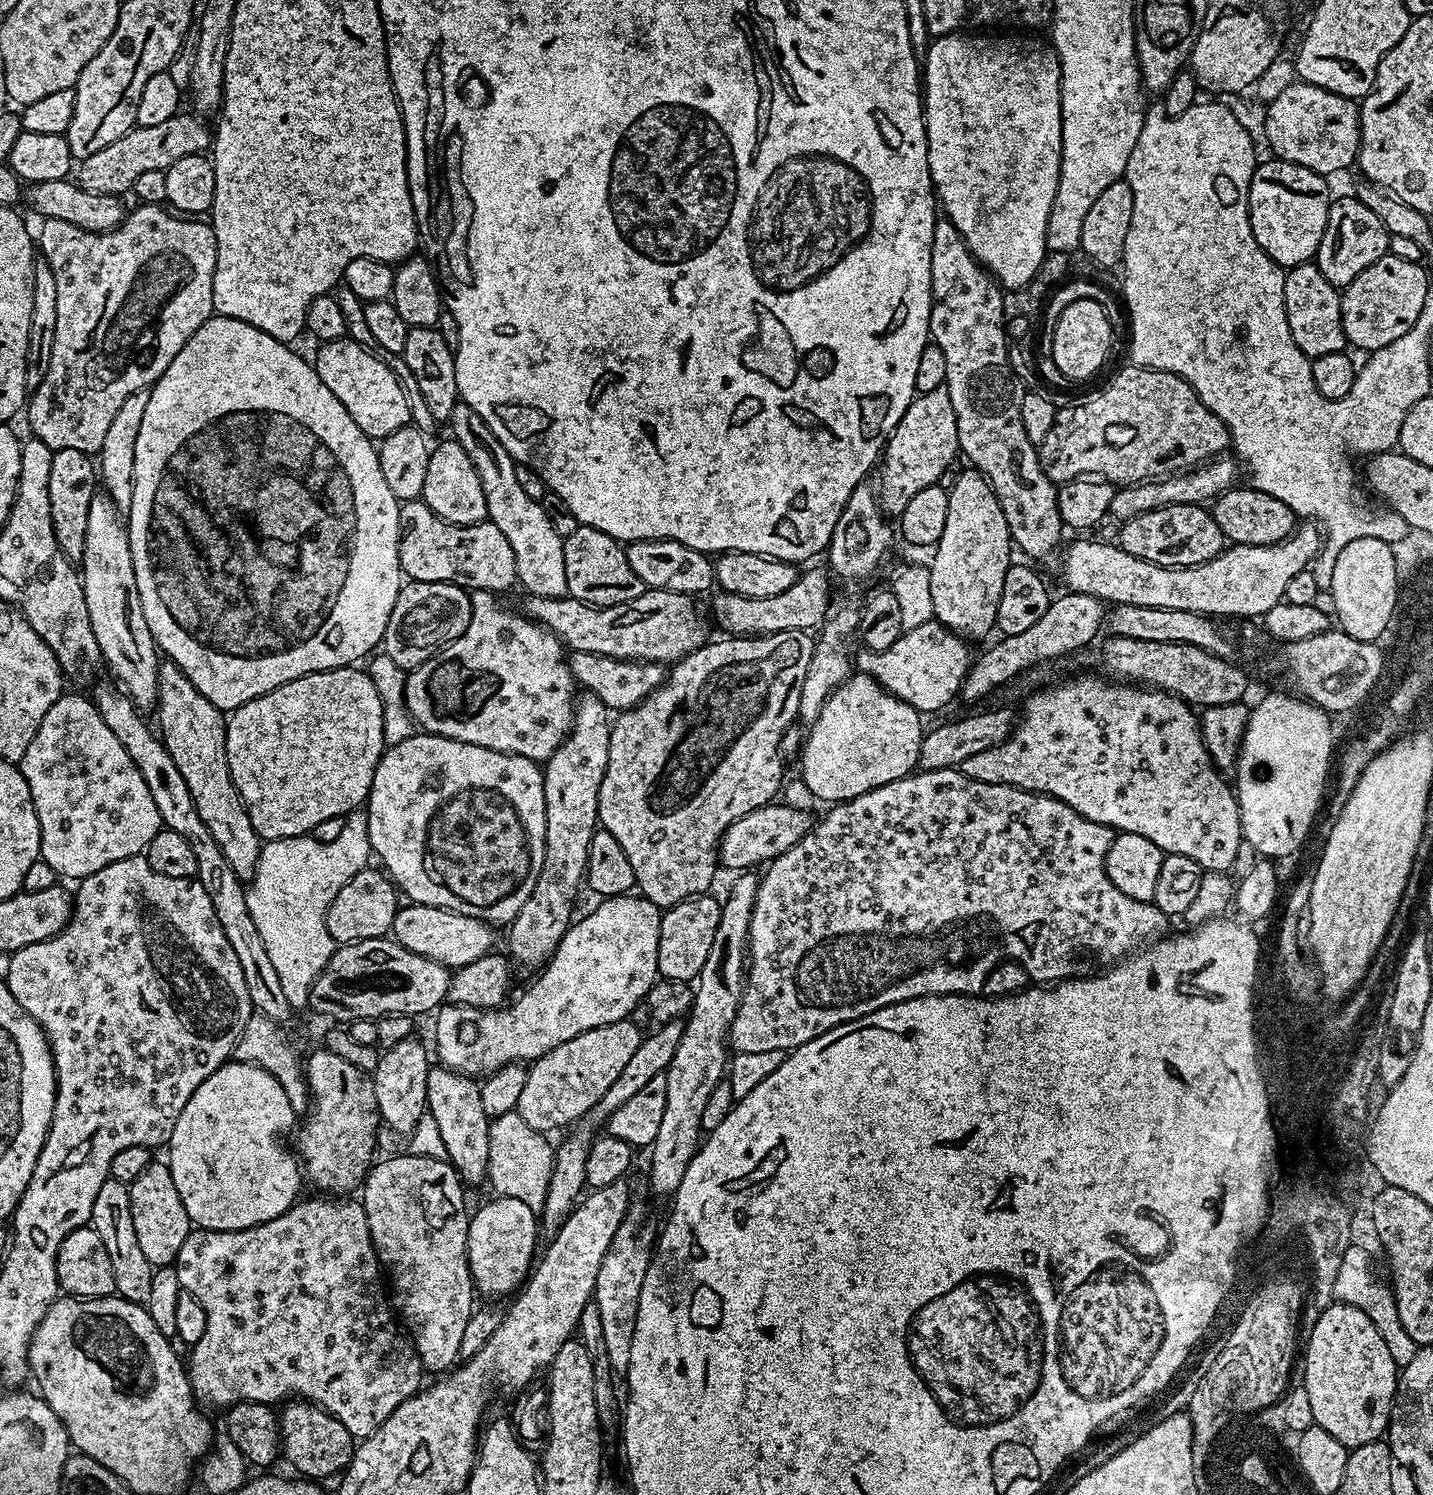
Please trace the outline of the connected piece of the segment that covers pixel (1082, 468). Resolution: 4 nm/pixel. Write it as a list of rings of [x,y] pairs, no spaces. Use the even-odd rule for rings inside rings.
[[[1131,367],[1110,377],[1108,385],[1085,404],[1068,404],[1065,408],[1063,405],[1057,411],[1050,434],[1046,434],[1038,446],[1042,470],[1057,485],[1087,476],[1107,480],[1113,486],[1141,484],[1186,472],[1221,455],[1229,447],[1227,426],[1200,401],[1196,391],[1182,377],[1156,368]]]

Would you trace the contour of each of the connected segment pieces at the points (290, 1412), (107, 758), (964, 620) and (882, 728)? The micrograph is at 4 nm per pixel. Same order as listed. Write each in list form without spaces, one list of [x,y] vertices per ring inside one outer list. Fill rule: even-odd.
[[[296,1398],[285,1403],[283,1408],[284,1413],[281,1411],[278,1416],[283,1459],[288,1459],[300,1471],[297,1473],[304,1478],[323,1478],[335,1472],[343,1473],[352,1460],[354,1451],[354,1437],[350,1434],[350,1430],[346,1430],[346,1426],[342,1426],[342,1422],[338,1422],[338,1418],[334,1418],[329,1412],[325,1412],[319,1404]]]
[[[61,694],[58,702],[54,702],[54,706],[50,706],[50,710],[46,710],[46,718],[42,718],[42,726],[38,726],[38,734],[34,734],[30,746],[26,746],[26,754],[18,761],[18,767],[26,778],[26,786],[30,786],[34,810],[38,814],[40,859],[55,870],[57,877],[69,876],[73,882],[79,882],[84,877],[102,870],[102,866],[110,866],[110,862],[118,862],[122,858],[141,855],[147,849],[148,843],[154,838],[154,834],[160,832],[162,825],[158,814],[158,806],[154,806],[154,798],[150,798],[150,789],[146,786],[146,782],[142,782],[142,774],[138,774],[138,766],[134,766],[130,754],[126,754],[126,746],[122,746],[122,742],[118,742],[118,738],[114,738],[110,726],[106,726],[106,722],[102,722],[102,714],[98,714],[95,704],[87,695],[68,695]]]
[[[961,471],[957,484],[948,489],[950,510],[946,514],[946,530],[942,530],[942,538],[934,546],[930,561],[930,598],[934,598],[932,615],[936,623],[945,624],[961,638],[984,636],[996,628],[1002,582],[1006,582],[1006,570],[1014,560],[1012,535],[1006,526],[1006,514],[1002,514],[1002,506],[998,506],[998,497],[981,472],[967,471]]]
[[[867,674],[849,675],[848,679],[829,696],[816,720],[811,721],[809,732],[802,744],[798,757],[799,775],[806,786],[813,791],[817,801],[843,802],[866,794],[871,788],[886,786],[909,775],[918,765],[920,743],[924,737],[925,725],[920,725],[921,713],[914,706],[902,702]]]

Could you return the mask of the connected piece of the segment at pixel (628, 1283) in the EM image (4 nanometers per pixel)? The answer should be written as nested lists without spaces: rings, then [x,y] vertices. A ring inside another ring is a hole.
[[[636,1206],[629,1207],[628,1215],[618,1226],[606,1254],[602,1258],[602,1266],[598,1270],[594,1302],[598,1306],[598,1314],[602,1314],[602,1339],[606,1341],[607,1357],[613,1373],[627,1373],[630,1366],[630,1346],[634,1342],[634,1326],[638,1318],[638,1298],[642,1294],[644,1272],[648,1268],[654,1251],[653,1237],[636,1236],[636,1227],[644,1220]]]

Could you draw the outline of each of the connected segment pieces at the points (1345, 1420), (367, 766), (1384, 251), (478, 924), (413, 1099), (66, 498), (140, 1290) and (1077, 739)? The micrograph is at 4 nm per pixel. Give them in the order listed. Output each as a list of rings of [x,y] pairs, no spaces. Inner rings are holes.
[[[1333,1302],[1318,1318],[1312,1332],[1307,1333],[1308,1349],[1303,1349],[1305,1378],[1302,1383],[1310,1398],[1313,1425],[1326,1434],[1334,1434],[1346,1449],[1366,1446],[1366,1442],[1381,1439],[1388,1430],[1388,1417],[1392,1414],[1392,1402],[1396,1399],[1398,1367],[1390,1358],[1390,1349],[1374,1322],[1360,1309],[1352,1305]]]
[[[360,666],[331,668],[321,672],[311,672],[302,678],[294,678],[236,709],[227,717],[226,723],[226,758],[230,766],[230,774],[246,810],[250,814],[250,822],[260,835],[261,841],[281,840],[287,836],[306,836],[312,833],[318,822],[326,822],[326,818],[347,817],[367,801],[376,767],[380,757],[384,755],[384,731],[382,730],[382,698],[378,698],[378,690],[374,690],[374,682],[368,677],[367,671]]]
[[[1355,198],[1340,200],[1328,209],[1326,230],[1322,234],[1322,242],[1318,246],[1314,263],[1318,271],[1323,274],[1337,290],[1343,290],[1347,284],[1354,282],[1366,266],[1378,262],[1378,258],[1389,255],[1388,227],[1382,222],[1370,206],[1366,206]]]
[[[408,902],[397,911],[392,923],[391,935],[396,943],[401,944],[406,950],[410,950],[414,954],[422,954],[422,958],[430,958],[434,962],[446,966],[449,970],[455,970],[462,966],[470,966],[470,962],[478,962],[478,958],[488,955],[497,947],[496,936],[492,932],[495,932],[493,925],[484,920],[470,918],[466,914],[458,914],[445,908],[435,908],[434,906]]]
[[[409,1038],[398,1042],[392,1048],[383,1049],[376,1071],[371,1073],[374,1094],[378,1094],[380,1119],[396,1134],[412,1133],[428,1107],[426,1078],[428,1077],[428,1052],[416,1041]]]
[[[58,450],[53,452],[52,457],[54,458],[54,463],[50,466],[50,518],[54,522],[54,538],[58,538],[58,546],[62,550],[62,554],[66,554],[68,560],[80,562],[84,558],[84,543],[86,542],[86,526],[89,522],[90,502],[98,494],[98,468],[94,463],[93,457],[82,450]]]
[[[111,1178],[102,1182],[98,1198],[94,1198],[90,1226],[98,1234],[98,1238],[102,1238],[106,1254],[110,1254],[110,1262],[114,1266],[115,1295],[135,1304],[147,1305],[152,1289],[154,1266],[138,1247],[138,1234],[134,1234],[134,1218],[130,1218],[130,1194],[127,1184]]]
[[[1103,675],[1100,676],[1072,676],[1061,684],[1052,684],[1049,688],[1038,689],[1025,702],[1024,717],[1021,720],[1019,717],[1018,723],[1002,743],[990,750],[982,750],[982,754],[974,754],[974,758],[966,758],[966,762],[962,765],[964,775],[978,782],[1005,784],[1027,792],[1043,792],[1046,796],[1053,796],[1066,802],[1066,806],[1078,810],[1078,814],[1082,814],[1082,818],[1090,818],[1090,822],[1105,824],[1107,828],[1117,833],[1142,834],[1142,838],[1150,838],[1150,842],[1154,842],[1154,846],[1158,846],[1165,854],[1186,854],[1186,858],[1194,858],[1194,862],[1198,862],[1201,868],[1209,872],[1228,872],[1233,867],[1238,853],[1238,844],[1242,839],[1240,807],[1236,801],[1233,785],[1229,781],[1227,784],[1220,777],[1223,776],[1221,769],[1213,764],[1211,756],[1208,755],[1204,735],[1200,732],[1197,713],[1192,713],[1195,712],[1193,705],[1179,700],[1171,692],[1137,686],[1131,682],[1113,682]]]

